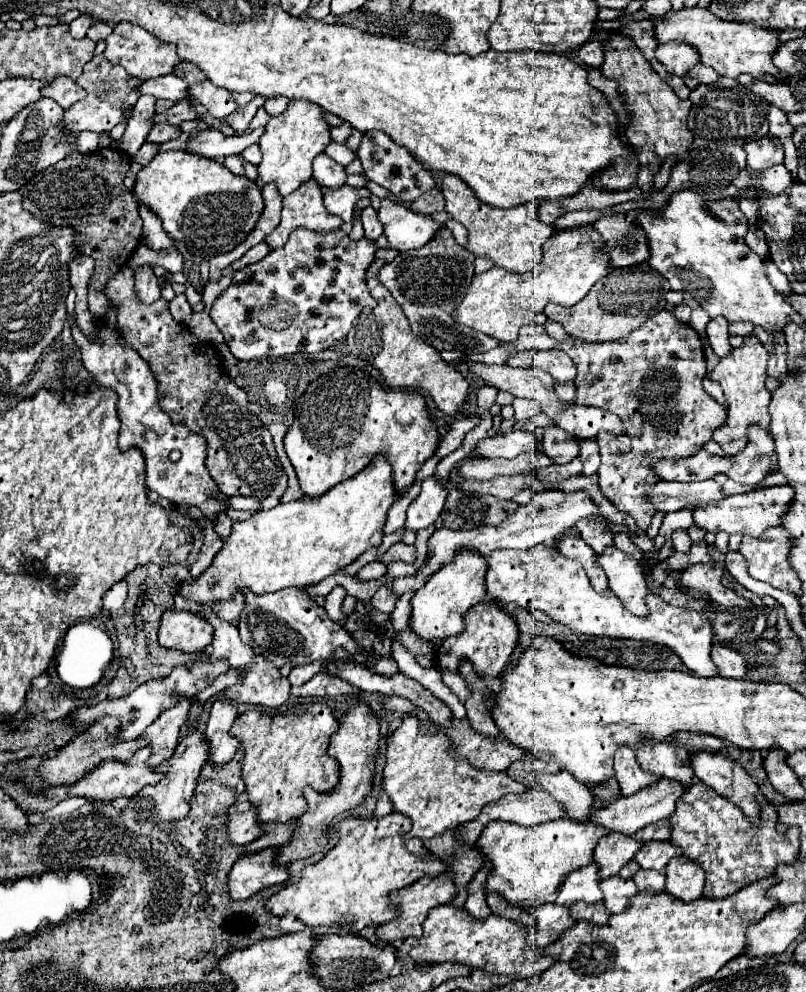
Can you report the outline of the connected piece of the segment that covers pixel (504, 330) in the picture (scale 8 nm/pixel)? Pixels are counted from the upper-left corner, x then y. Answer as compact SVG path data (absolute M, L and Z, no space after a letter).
M593 223L559 231L545 243L539 273L529 271L525 275L515 275L503 267L491 267L485 273L477 273L463 303L455 311L455 319L459 319L461 325L495 337L497 341L515 341L519 329L529 325L533 321L531 317L541 313L547 303L571 307L579 303L601 277L609 273L609 255L601 253L603 245L605 243L593 229Z

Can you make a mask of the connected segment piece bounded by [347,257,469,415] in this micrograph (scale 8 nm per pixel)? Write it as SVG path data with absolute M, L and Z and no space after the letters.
M373 259L373 263L367 269L367 287L369 293L375 297L375 307L365 307L361 315L355 319L355 325L351 327L347 335L347 349L375 365L381 375L385 377L385 383L393 389L415 389L421 393L429 393L437 407L447 413L455 415L467 397L467 381L465 377L453 369L447 361L441 359L439 351L425 341L421 341L415 333L411 333L409 321L403 315L399 303L395 303L393 295L387 291L385 285L379 283L379 269L385 265L385 259Z

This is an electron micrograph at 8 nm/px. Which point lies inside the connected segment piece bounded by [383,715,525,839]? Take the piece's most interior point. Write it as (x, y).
(437, 790)

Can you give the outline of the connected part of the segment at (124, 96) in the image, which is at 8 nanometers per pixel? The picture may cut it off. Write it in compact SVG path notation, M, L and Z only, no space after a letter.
M95 55L95 59L91 59L91 63L83 67L83 73L77 77L77 83L85 85L87 99L75 103L65 111L67 127L71 127L71 131L103 133L125 121L125 113L131 111L137 99L141 97L137 89L143 81L137 77L131 77L127 71L123 71L123 67L109 63L103 55Z

